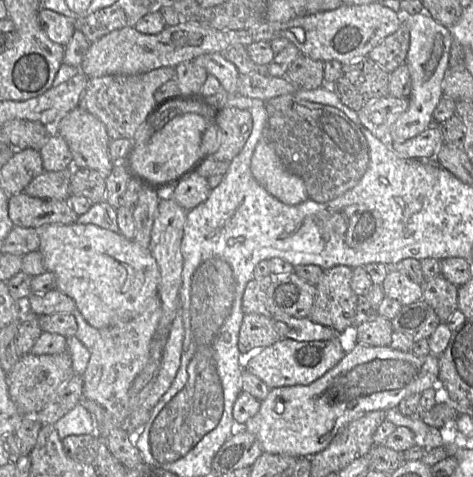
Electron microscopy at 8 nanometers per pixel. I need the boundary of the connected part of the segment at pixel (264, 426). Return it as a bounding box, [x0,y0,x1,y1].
[243,343,439,457]

